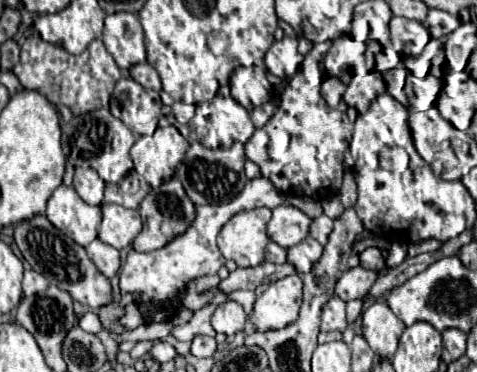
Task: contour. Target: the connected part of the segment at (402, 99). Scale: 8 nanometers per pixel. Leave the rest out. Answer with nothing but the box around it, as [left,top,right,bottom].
[384,64,408,106]

